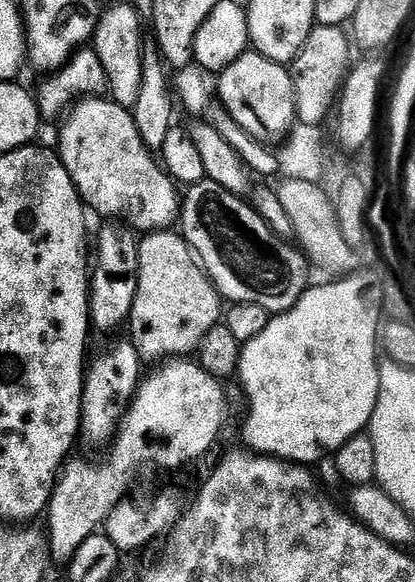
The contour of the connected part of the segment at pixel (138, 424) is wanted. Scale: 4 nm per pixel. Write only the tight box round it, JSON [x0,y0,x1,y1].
[46,359,225,565]

